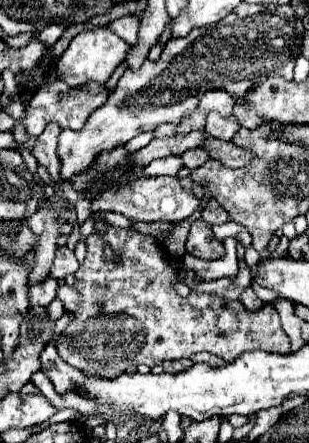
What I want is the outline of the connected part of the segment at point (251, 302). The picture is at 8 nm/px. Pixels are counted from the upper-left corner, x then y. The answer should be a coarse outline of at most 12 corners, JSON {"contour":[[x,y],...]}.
{"contour":[[251,287],[239,297],[249,311],[259,311],[265,305]]}

